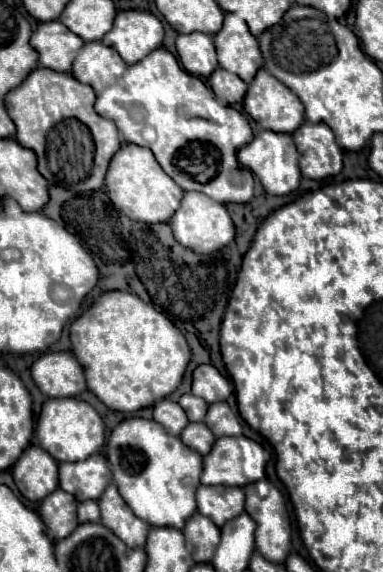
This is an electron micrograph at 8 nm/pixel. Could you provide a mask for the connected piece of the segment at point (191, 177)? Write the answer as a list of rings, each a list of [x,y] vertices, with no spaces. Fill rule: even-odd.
[[[155,48],[145,60],[127,66],[125,76],[97,96],[95,110],[113,120],[127,142],[147,146],[183,190],[203,192],[221,204],[253,198],[253,176],[237,162],[237,150],[253,138],[247,118],[233,106],[221,104],[211,88],[199,76],[185,72],[167,48]],[[133,104],[145,110],[143,120],[129,116],[127,106]]]

